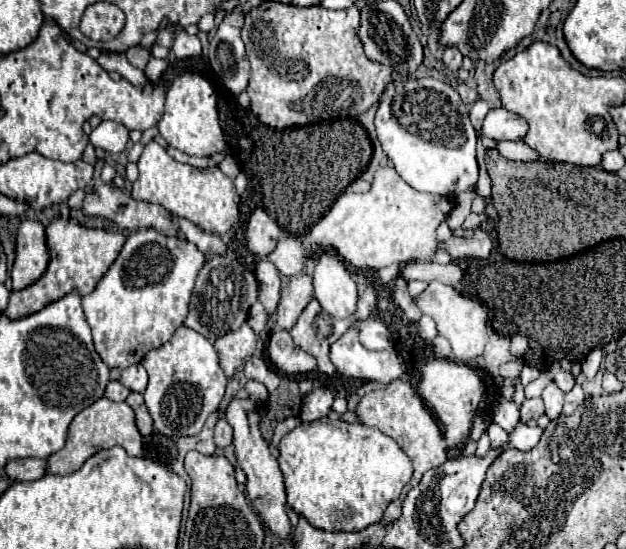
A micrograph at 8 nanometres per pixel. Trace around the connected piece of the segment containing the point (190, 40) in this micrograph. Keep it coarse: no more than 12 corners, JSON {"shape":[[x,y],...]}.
{"shape":[[186,32],[174,38],[178,60],[200,56],[200,40]]}

